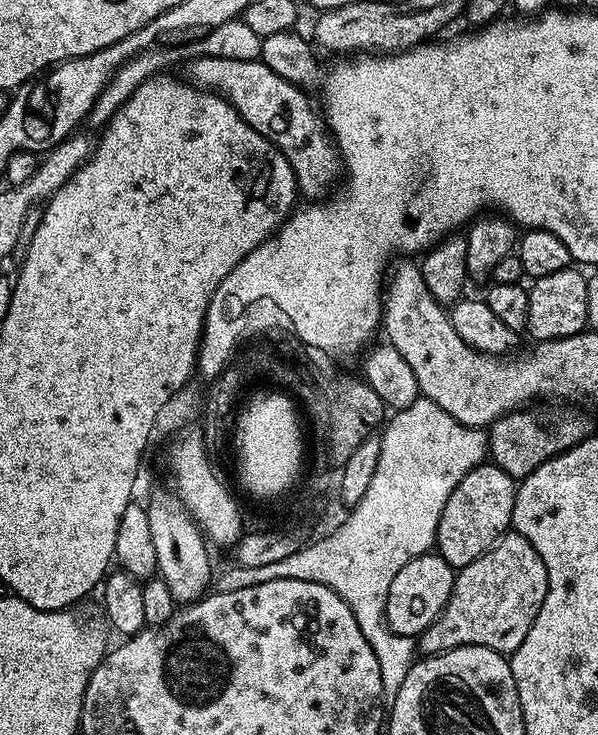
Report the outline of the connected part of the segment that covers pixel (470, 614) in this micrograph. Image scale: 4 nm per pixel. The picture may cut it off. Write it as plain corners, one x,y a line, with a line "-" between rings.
509,531
474,562
456,572
454,590
438,618
420,633
418,648
424,656
449,652
462,646
486,646
501,654
511,654
530,634
538,610
546,598
546,566
526,538

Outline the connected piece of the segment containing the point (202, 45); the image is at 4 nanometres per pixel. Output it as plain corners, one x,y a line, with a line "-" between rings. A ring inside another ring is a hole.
237,18
230,22
224,22
220,26
216,26
202,37
193,41
189,41
185,45
156,45
156,47
149,49
146,52
140,52
134,58
130,59
117,68
115,74
111,78
111,82
104,88
103,94
97,98
95,106
88,112
87,125
94,128
103,127
111,120
117,109
121,107
128,100
130,94
138,88
142,82
161,73
163,70
174,65
177,61
183,63
189,59
197,56
206,57
222,57
231,58
235,61
252,61
261,57
261,46
263,44
263,37
255,34
250,26
246,26
243,19

